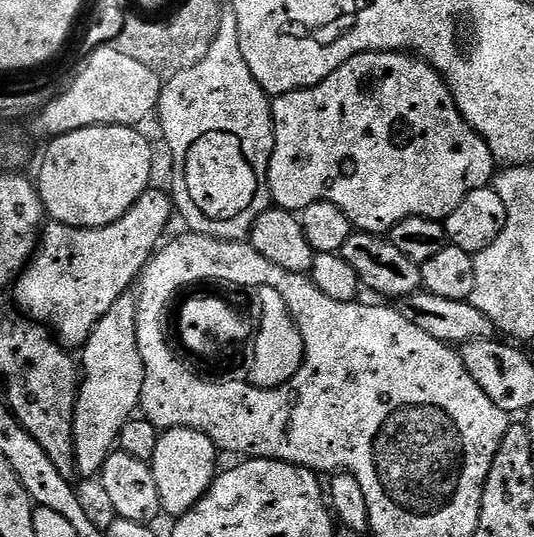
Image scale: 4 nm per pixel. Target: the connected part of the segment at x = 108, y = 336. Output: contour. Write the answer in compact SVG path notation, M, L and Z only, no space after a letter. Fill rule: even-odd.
M134 294L122 295L97 321L93 333L81 348L81 382L75 401L75 419L71 422L71 432L75 434L75 470L80 476L98 476L111 452L116 450L121 429L140 410L141 385L145 385L145 365L141 361L141 349L137 345L137 309L139 300Z

